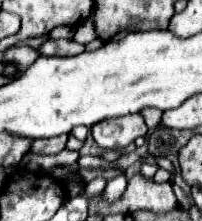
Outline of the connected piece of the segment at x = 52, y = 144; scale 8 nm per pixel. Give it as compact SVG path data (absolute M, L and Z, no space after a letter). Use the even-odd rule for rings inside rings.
M68 135L60 137L50 137L44 141L32 141L32 153L42 153L42 155L56 155L66 147Z

